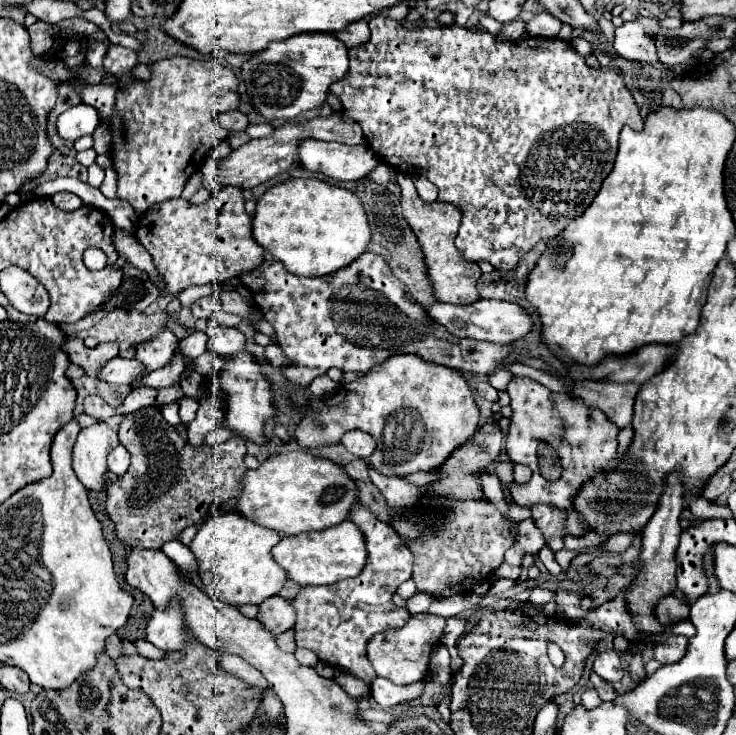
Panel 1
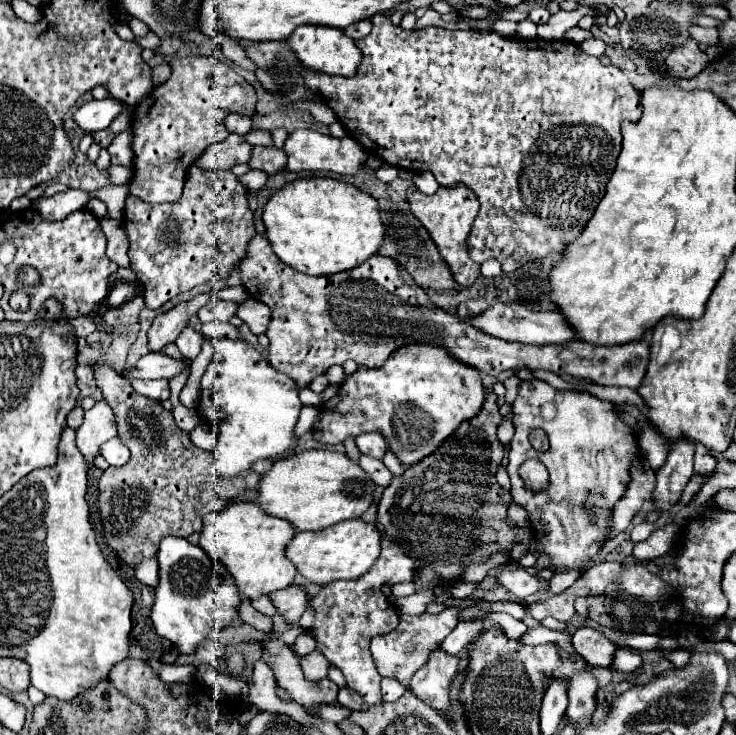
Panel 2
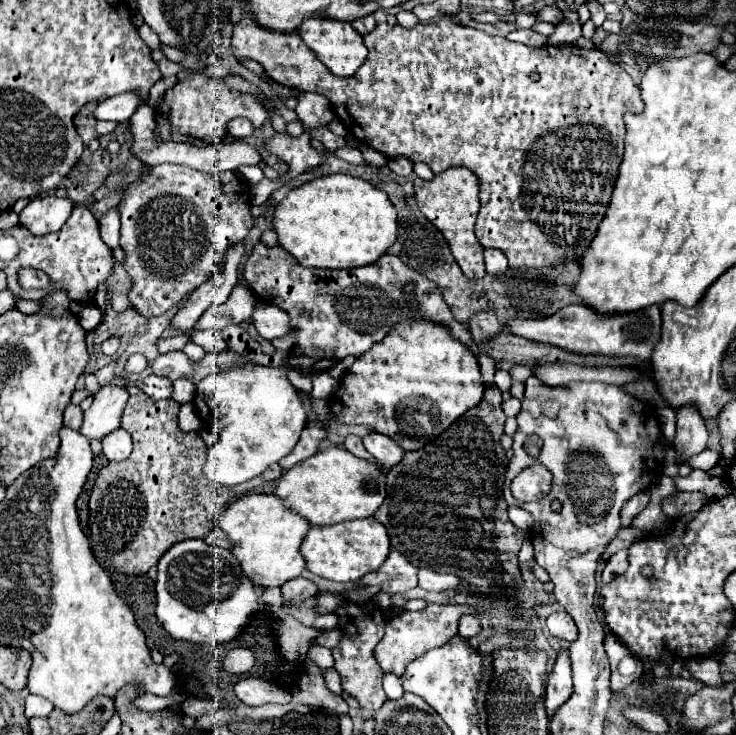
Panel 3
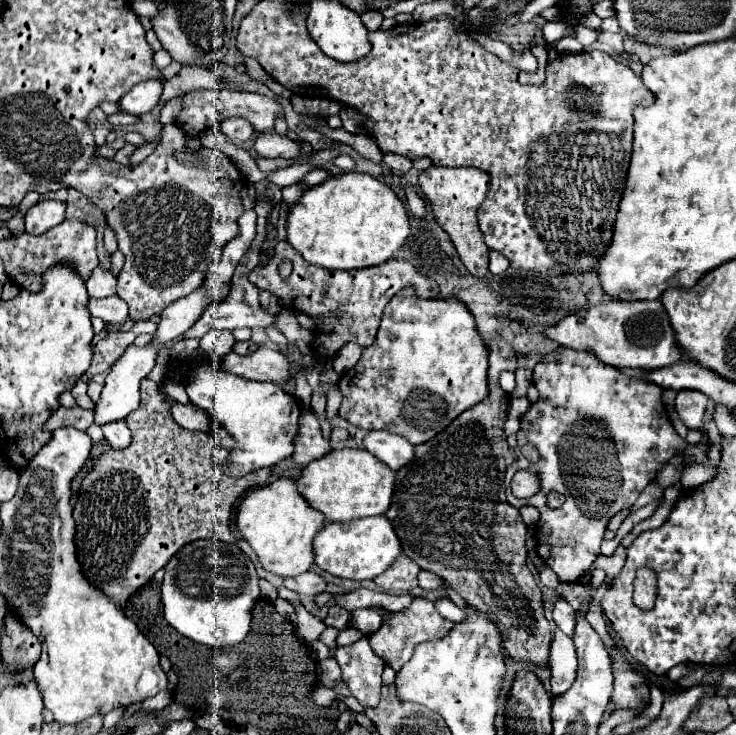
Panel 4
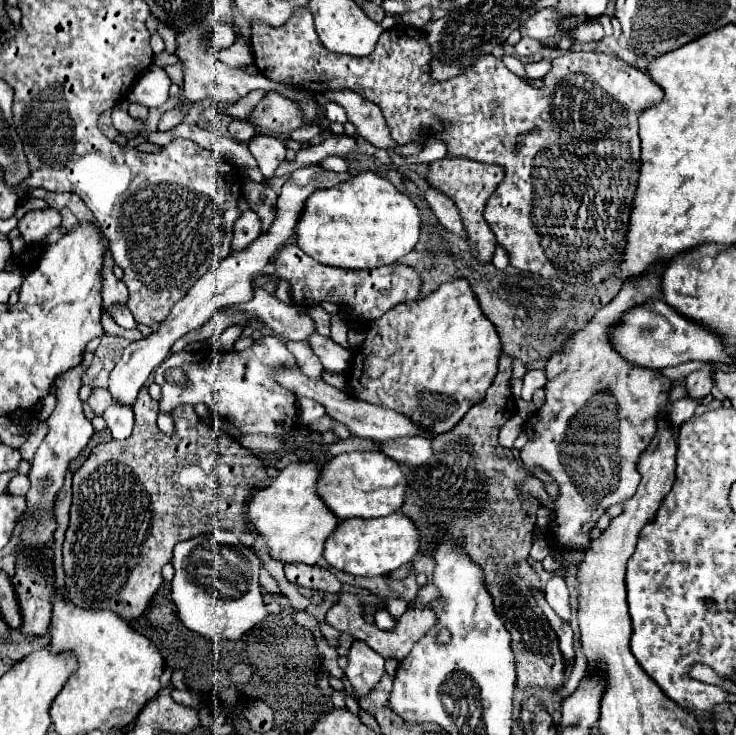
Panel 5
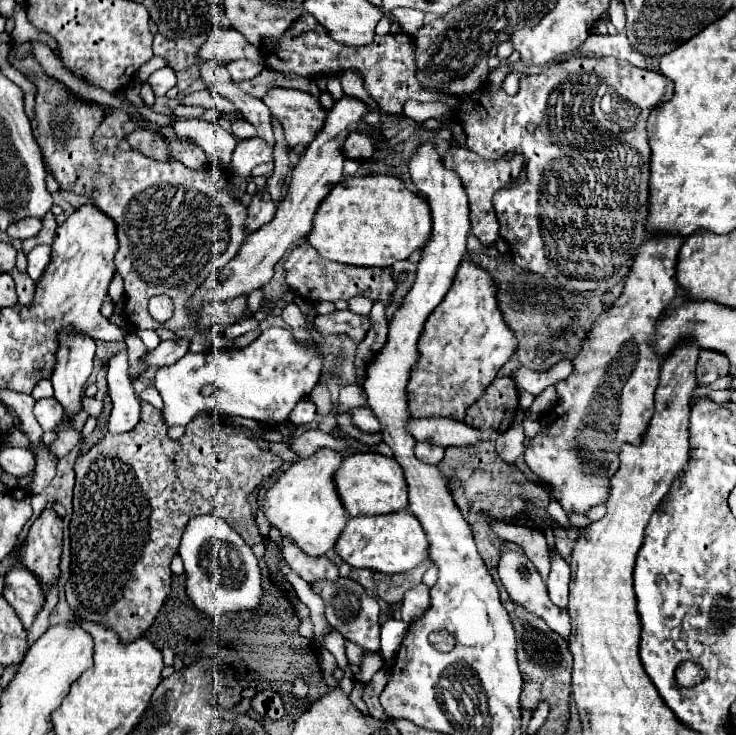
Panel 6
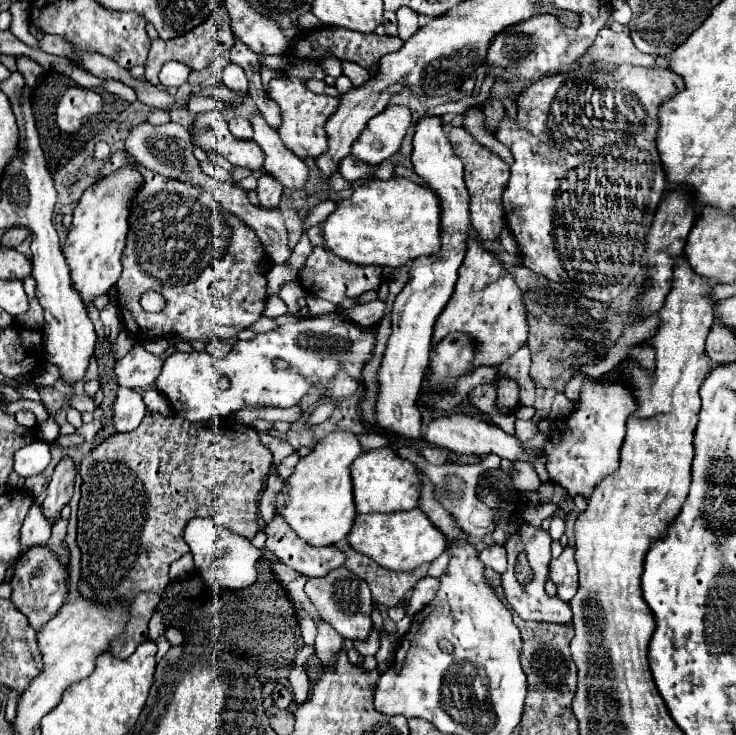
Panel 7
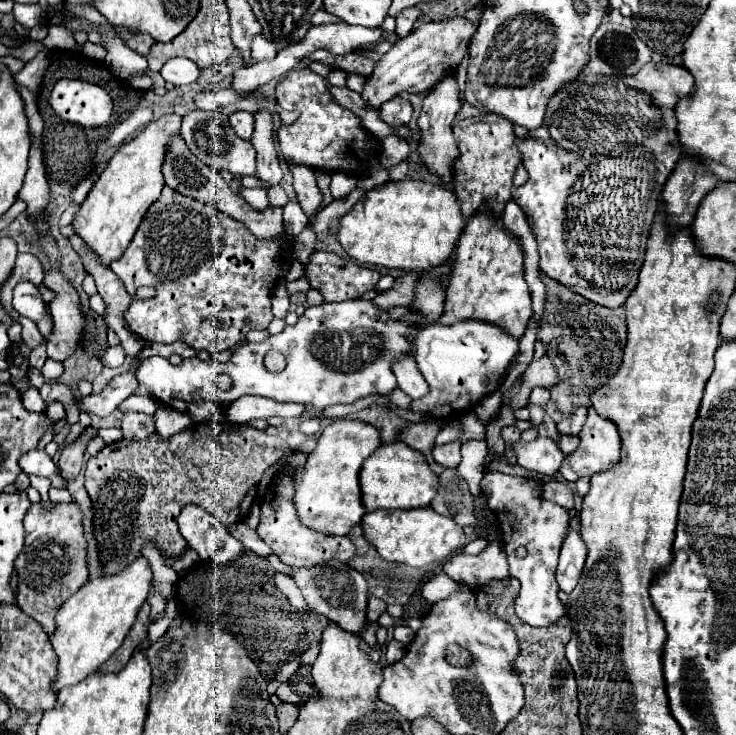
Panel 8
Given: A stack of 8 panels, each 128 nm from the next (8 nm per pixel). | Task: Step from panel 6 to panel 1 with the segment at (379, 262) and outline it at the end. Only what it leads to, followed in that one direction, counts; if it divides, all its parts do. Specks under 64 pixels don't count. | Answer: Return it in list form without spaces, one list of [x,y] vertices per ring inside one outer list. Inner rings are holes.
[[[292,178],[266,190],[256,204],[252,228],[256,242],[296,276],[338,272],[364,254],[372,240],[372,228],[360,198],[346,188],[316,178]]]

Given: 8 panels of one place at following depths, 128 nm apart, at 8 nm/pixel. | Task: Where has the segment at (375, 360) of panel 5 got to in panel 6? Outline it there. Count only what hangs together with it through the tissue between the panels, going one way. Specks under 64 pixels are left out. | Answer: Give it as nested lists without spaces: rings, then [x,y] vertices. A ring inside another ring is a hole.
[[[464,260],[456,272],[450,292],[426,320],[418,346],[420,360],[412,370],[408,384],[410,412],[414,418],[446,416],[452,420],[464,420],[466,408],[480,398],[480,394],[496,378],[496,372],[512,358],[516,350],[516,334],[504,324],[504,314],[500,312],[498,290],[494,288],[494,284],[496,280],[492,280],[492,274],[486,268],[472,264],[472,260]]]

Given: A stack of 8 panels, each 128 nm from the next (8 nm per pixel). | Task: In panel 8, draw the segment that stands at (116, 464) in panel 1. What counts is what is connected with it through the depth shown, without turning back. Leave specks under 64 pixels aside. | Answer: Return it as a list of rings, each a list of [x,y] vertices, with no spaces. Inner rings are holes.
[[[124,414],[122,432],[126,440],[144,440],[156,432],[154,416],[150,414]]]

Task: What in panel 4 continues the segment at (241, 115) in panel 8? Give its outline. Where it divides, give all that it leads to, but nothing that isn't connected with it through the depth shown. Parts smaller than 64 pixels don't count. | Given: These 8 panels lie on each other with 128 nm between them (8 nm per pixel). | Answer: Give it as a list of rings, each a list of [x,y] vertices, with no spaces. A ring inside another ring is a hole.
[[[228,118],[222,122],[222,132],[234,142],[248,142],[254,136],[254,128],[244,118]]]

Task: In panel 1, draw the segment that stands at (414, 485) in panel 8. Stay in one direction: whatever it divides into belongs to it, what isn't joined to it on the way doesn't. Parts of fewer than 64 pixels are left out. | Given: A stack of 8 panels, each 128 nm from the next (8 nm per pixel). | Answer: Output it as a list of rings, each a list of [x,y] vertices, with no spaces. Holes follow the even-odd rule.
[[[300,450],[272,454],[260,464],[260,468],[248,470],[236,508],[256,524],[278,530],[282,536],[292,536],[344,522],[356,502],[358,484],[340,464]]]

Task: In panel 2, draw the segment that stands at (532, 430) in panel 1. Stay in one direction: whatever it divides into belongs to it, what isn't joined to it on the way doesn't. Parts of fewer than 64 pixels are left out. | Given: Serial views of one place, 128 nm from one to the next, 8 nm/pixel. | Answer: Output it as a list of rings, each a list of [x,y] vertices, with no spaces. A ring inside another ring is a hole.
[[[522,382],[512,404],[516,434],[510,442],[510,462],[506,466],[512,480],[510,494],[512,502],[530,512],[530,524],[534,528],[532,536],[544,546],[544,554],[550,558],[552,566],[580,568],[586,566],[610,540],[612,510],[632,480],[630,468],[632,462],[640,458],[640,446],[634,430],[616,416],[616,406],[612,402],[580,390],[554,390],[552,394],[546,394],[548,398],[542,398],[538,394],[538,384],[532,382],[530,404],[530,382]],[[542,402],[554,406],[556,414],[552,420],[542,416]],[[536,428],[542,428],[548,434],[548,452],[536,452],[530,446],[528,436]],[[528,458],[542,460],[550,472],[550,486],[542,492],[518,488],[518,468]]]

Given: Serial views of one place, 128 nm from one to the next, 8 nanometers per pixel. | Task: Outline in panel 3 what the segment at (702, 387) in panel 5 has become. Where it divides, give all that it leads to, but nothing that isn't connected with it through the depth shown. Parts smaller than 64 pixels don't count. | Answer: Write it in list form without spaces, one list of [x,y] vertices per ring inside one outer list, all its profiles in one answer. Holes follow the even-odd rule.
[[[684,404],[682,408],[676,410],[676,418],[678,418],[676,424],[678,430],[674,438],[676,452],[682,454],[684,458],[702,452],[706,448],[708,428],[700,410],[694,404]]]

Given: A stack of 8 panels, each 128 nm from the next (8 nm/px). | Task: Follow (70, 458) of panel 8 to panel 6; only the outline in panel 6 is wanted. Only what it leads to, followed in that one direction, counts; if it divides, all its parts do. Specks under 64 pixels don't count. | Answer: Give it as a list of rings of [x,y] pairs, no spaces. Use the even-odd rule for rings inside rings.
[[[50,500],[42,514],[34,520],[22,550],[22,564],[42,580],[44,590],[48,590],[60,572],[62,518],[52,510],[54,504],[56,500]]]

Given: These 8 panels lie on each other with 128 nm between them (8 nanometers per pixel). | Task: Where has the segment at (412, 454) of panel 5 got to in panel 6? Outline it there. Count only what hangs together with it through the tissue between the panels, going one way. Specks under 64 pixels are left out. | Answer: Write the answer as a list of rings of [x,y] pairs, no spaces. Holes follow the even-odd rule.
[[[418,442],[416,444],[416,456],[426,464],[438,464],[444,458],[444,448],[428,444],[428,442]]]

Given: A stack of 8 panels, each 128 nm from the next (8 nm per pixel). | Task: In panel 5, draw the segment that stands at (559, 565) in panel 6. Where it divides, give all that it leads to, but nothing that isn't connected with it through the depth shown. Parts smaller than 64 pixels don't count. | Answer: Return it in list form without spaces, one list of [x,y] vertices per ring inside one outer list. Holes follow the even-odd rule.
[[[554,574],[546,588],[544,588],[544,594],[546,594],[546,600],[550,604],[550,608],[566,622],[572,620],[572,606],[570,606],[570,594],[568,594],[568,588],[566,588],[566,582],[562,576]]]

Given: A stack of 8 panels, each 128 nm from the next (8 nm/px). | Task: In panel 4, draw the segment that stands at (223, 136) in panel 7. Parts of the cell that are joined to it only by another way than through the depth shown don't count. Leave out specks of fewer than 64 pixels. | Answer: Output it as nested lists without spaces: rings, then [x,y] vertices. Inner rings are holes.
[[[264,132],[258,134],[254,142],[254,152],[258,158],[296,158],[300,154],[300,146],[288,136],[278,136],[276,132]]]

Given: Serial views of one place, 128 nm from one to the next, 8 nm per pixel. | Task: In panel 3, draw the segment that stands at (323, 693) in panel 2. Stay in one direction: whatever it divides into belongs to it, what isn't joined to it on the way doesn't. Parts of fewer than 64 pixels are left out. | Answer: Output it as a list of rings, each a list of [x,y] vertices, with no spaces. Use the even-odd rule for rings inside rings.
[[[328,668],[328,670],[322,670],[324,672],[324,680],[326,680],[326,686],[330,690],[342,690],[342,684],[340,684],[340,676],[334,668]]]

